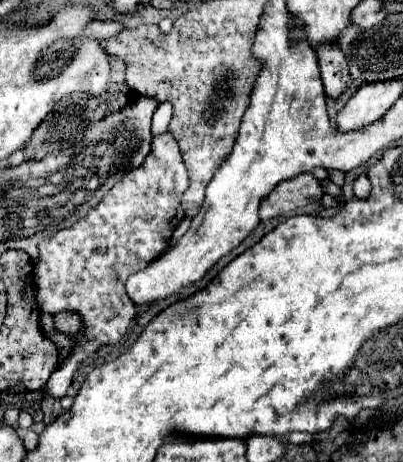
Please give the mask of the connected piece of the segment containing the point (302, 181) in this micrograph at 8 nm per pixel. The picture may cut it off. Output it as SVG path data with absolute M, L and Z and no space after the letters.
M303 173L295 179L289 179L285 183L279 183L263 201L259 207L259 219L269 221L273 217L285 215L297 207L307 205L313 199L319 199L323 195L321 181L315 179L309 173Z

